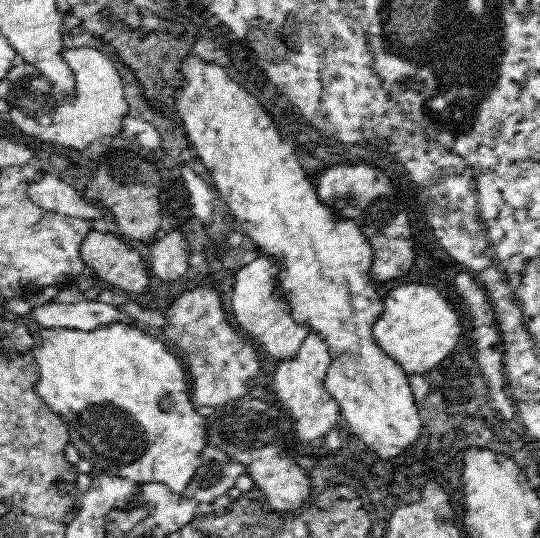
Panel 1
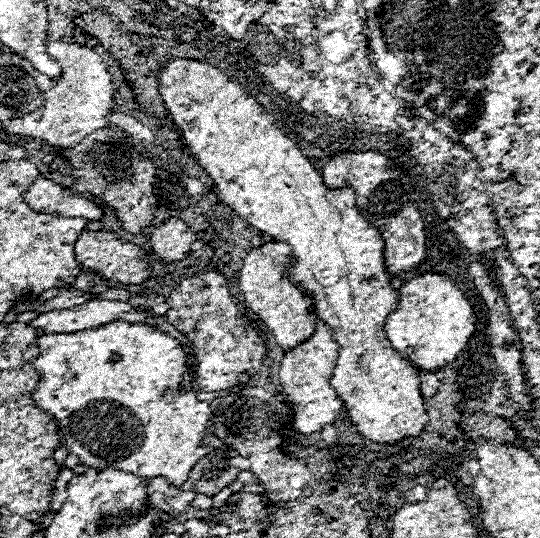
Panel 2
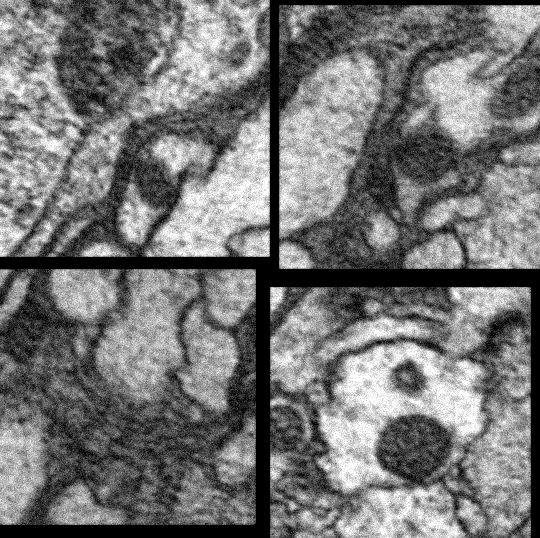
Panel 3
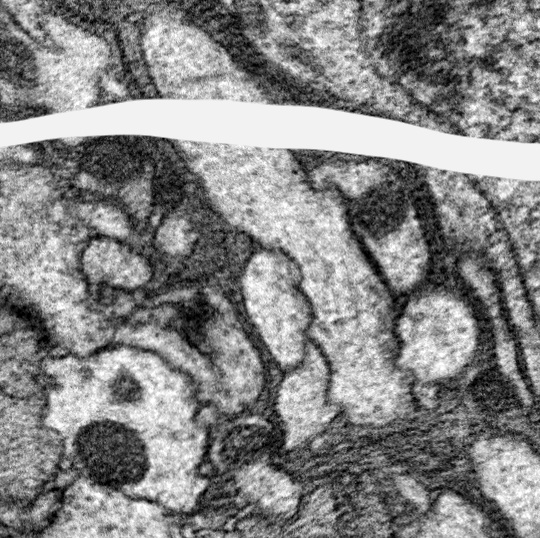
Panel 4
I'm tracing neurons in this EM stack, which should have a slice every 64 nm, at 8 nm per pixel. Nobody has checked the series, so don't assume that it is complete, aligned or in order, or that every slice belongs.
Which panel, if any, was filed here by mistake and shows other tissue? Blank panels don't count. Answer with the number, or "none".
none

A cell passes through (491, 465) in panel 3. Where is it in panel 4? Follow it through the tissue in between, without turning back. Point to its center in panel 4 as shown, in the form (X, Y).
(22, 456)

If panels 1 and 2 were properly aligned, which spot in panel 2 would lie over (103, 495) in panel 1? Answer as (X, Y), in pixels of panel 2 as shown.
(90, 491)

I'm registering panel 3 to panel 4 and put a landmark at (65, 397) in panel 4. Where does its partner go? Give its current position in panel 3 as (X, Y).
(464, 400)

